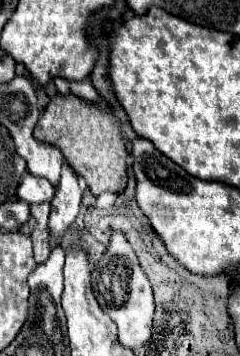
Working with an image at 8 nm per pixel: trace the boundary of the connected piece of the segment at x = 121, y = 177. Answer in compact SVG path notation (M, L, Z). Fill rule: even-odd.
M55 95L45 111L41 113L35 137L41 143L49 143L53 147L59 147L65 161L71 165L71 169L87 181L87 187L95 197L101 193L123 193L127 185L127 147L119 129L119 123L109 113L105 115L99 107L87 105L85 101L77 97L63 97Z

